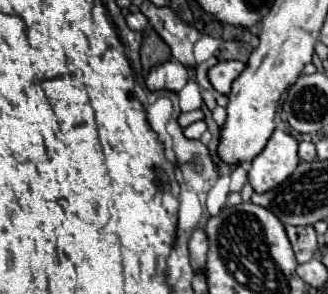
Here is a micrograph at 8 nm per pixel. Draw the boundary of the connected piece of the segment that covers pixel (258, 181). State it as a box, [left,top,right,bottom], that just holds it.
[248,128,298,194]

